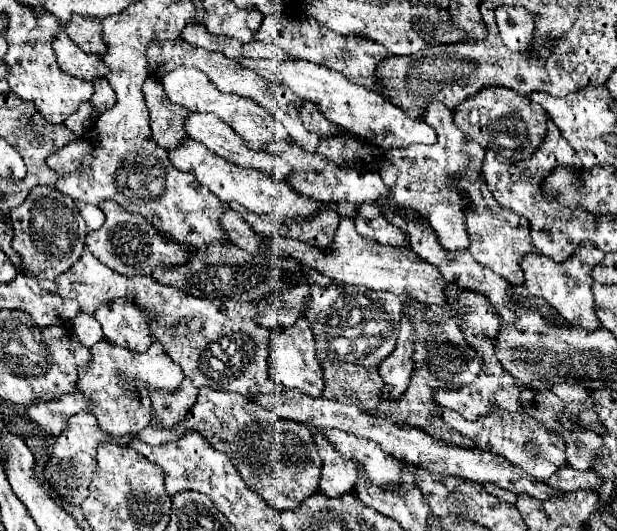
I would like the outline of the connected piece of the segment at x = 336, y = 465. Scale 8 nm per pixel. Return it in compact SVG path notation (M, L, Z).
M322 435L316 437L316 447L322 459L322 467L320 467L322 475L320 475L318 491L324 497L340 497L342 493L352 491L358 479L354 463L344 461L340 453Z

